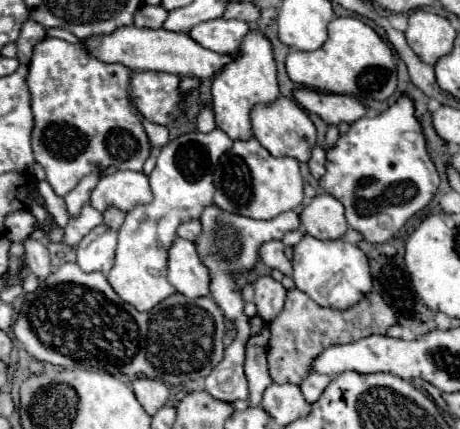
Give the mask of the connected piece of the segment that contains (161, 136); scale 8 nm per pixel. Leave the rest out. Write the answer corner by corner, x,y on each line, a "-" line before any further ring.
143,118
141,122
143,122
143,126
145,126
145,130
147,130
149,140
151,140
153,146
161,148
161,146
165,146
165,144
169,142
169,128
167,128
167,126
163,126
163,124
155,124
155,122
145,120
145,118

